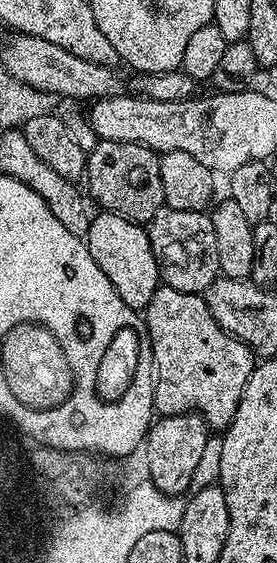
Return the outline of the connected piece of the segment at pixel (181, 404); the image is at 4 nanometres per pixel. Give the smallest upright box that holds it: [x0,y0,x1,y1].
[145,284,257,430]

